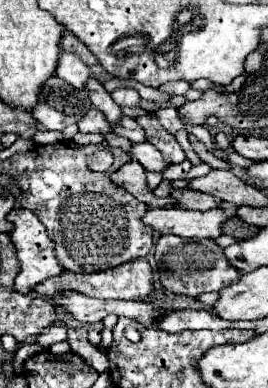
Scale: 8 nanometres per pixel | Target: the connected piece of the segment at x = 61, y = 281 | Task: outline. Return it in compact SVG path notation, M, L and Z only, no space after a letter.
M146 257L140 259L132 259L128 263L122 263L120 267L108 269L108 271L96 271L96 273L72 273L72 271L64 271L58 277L46 279L42 283L38 283L34 287L34 291L38 295L44 297L54 297L54 295L62 295L64 291L80 291L92 297L100 297L100 299L146 299L152 291L154 291L154 279L152 279L152 267L146 261Z

